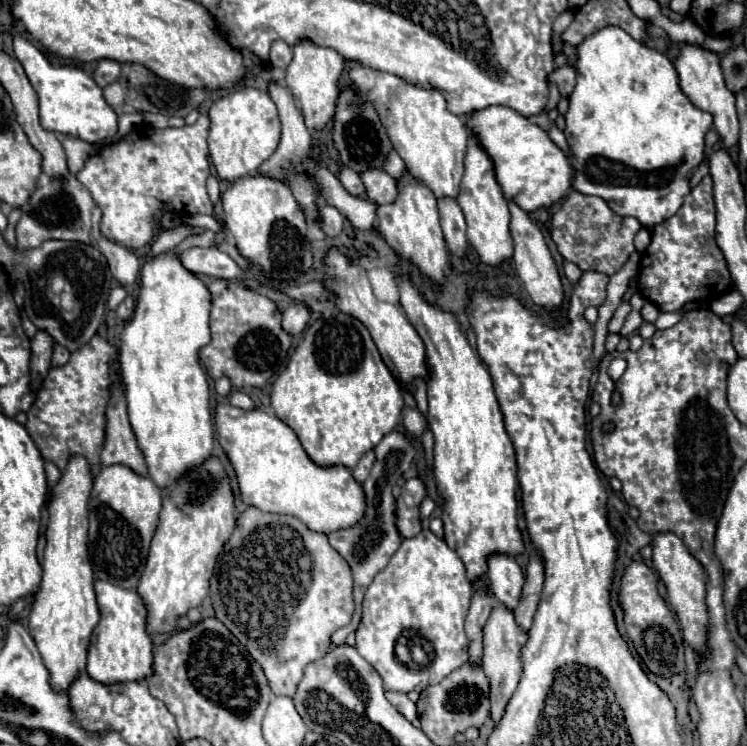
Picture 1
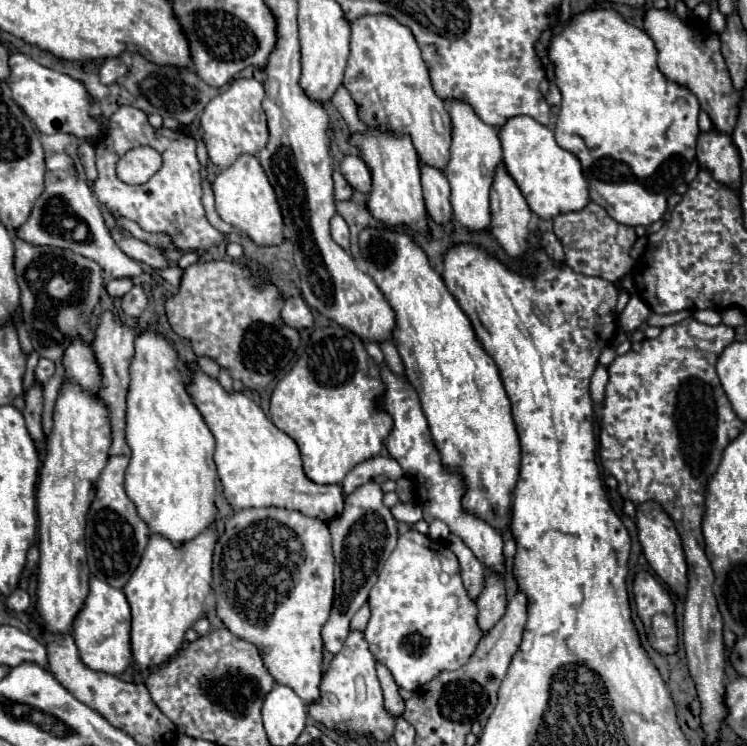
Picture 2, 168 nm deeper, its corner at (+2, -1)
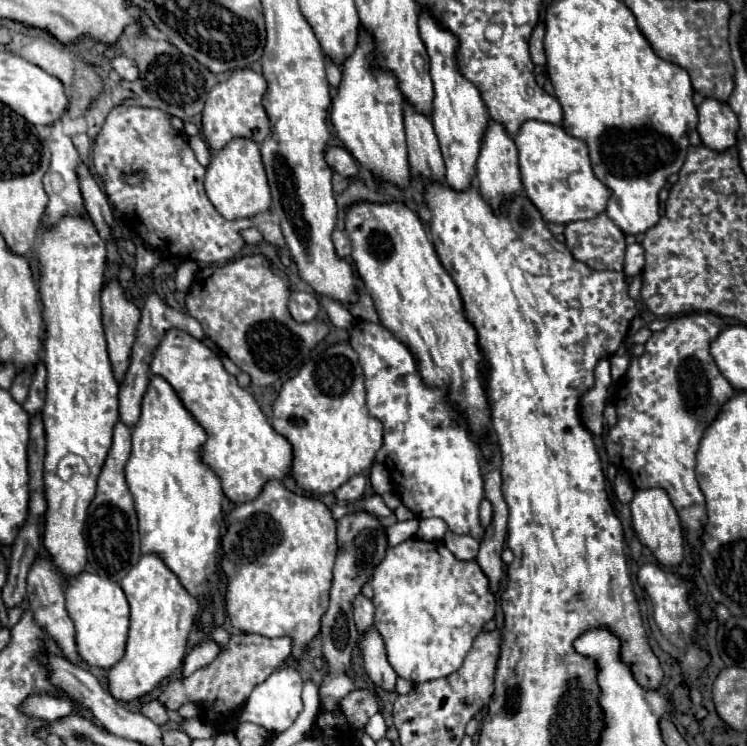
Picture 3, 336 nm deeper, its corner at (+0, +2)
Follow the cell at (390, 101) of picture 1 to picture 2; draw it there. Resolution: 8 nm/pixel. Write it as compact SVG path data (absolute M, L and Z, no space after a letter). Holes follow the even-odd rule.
M365 16L351 24L351 54L343 86L357 102L359 120L367 126L409 136L423 164L445 172L453 124L445 102L433 92L421 50L409 28L389 16Z

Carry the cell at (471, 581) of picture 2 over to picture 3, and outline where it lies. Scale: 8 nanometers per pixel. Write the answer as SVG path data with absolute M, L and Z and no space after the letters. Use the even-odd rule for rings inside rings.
M447 531L445 537L445 547L457 557L457 559L475 559L479 551L479 541L471 535L459 535L453 531Z

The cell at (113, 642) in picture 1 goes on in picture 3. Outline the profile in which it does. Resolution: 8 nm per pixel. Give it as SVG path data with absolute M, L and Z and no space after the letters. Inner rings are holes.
M83 571L83 573L79 573L67 581L65 597L67 597L69 617L75 623L75 643L77 643L77 651L79 651L81 659L93 667L105 667L105 669L113 667L123 657L125 641L127 641L127 629L129 629L129 603L123 595L123 589L119 587L119 583L115 583L111 579L103 579L97 573Z

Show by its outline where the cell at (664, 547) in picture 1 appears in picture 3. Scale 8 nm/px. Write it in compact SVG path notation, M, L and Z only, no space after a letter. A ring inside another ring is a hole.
M639 489L633 495L631 501L631 519L633 519L633 529L639 537L639 541L653 551L657 561L665 567L675 567L683 561L683 529L679 523L679 515L675 507L669 501L669 495L665 489Z

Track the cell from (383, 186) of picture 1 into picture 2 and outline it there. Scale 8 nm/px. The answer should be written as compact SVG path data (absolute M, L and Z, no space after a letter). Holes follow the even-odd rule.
M345 156L341 166L339 166L339 170L341 170L341 174L347 178L347 182L355 190L359 190L363 194L371 192L371 186L373 186L371 184L371 170L363 162L363 158L359 158L359 156Z

